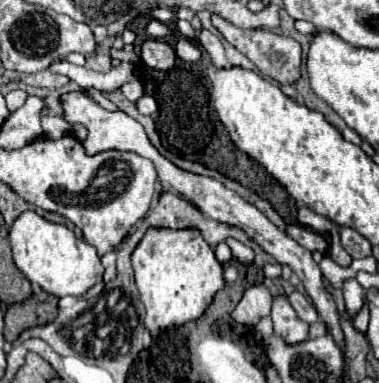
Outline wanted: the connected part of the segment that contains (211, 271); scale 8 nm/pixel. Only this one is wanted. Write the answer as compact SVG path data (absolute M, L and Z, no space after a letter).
M149 227L131 255L135 269L135 281L145 305L145 327L151 335L161 329L183 325L203 315L213 295L223 287L223 267L217 261L213 249L195 227L165 229Z

